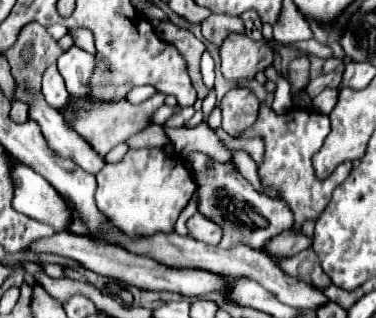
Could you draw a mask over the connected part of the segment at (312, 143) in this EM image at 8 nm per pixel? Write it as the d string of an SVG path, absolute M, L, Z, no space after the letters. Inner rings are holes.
M261 105L255 125L241 135L243 139L249 139L249 137L265 139L265 161L259 167L259 177L265 187L277 189L281 193L281 199L287 201L287 205L291 207L291 211L295 215L295 229L301 229L303 221L317 219L321 215L321 211L327 207L327 203L331 199L333 189L352 170L352 163L346 161L347 163L341 163L327 179L319 181L315 177L311 157L321 149L329 131L331 131L329 117L323 113L313 111L313 125L295 125L289 115L277 115L271 107Z

